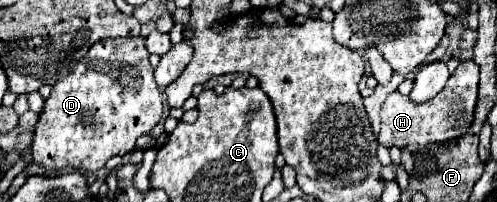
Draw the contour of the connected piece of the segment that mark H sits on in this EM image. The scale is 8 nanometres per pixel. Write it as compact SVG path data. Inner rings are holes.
M472 60L460 62L456 72L450 76L448 84L430 102L424 102L424 104L414 104L408 96L392 92L380 110L382 130L378 134L378 142L386 148L390 146L400 148L400 146L412 146L412 144L446 142L466 134L468 124L472 124L474 106L476 106L478 72L480 68Z

